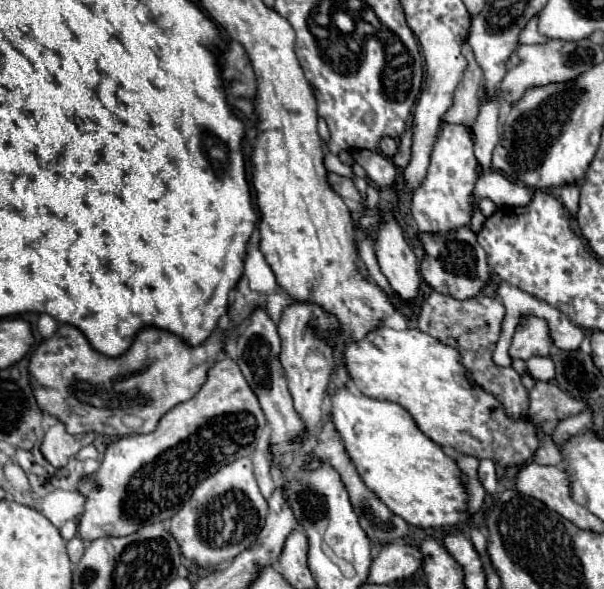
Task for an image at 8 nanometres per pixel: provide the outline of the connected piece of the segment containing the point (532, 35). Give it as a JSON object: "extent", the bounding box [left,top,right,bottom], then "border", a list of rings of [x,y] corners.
{"extent":[519,17,547,45],"border":[[[537,17],[529,21],[529,25],[521,31],[519,35],[519,43],[527,43],[527,45],[541,45],[545,43],[547,37],[543,37],[539,31],[537,31]]]}

